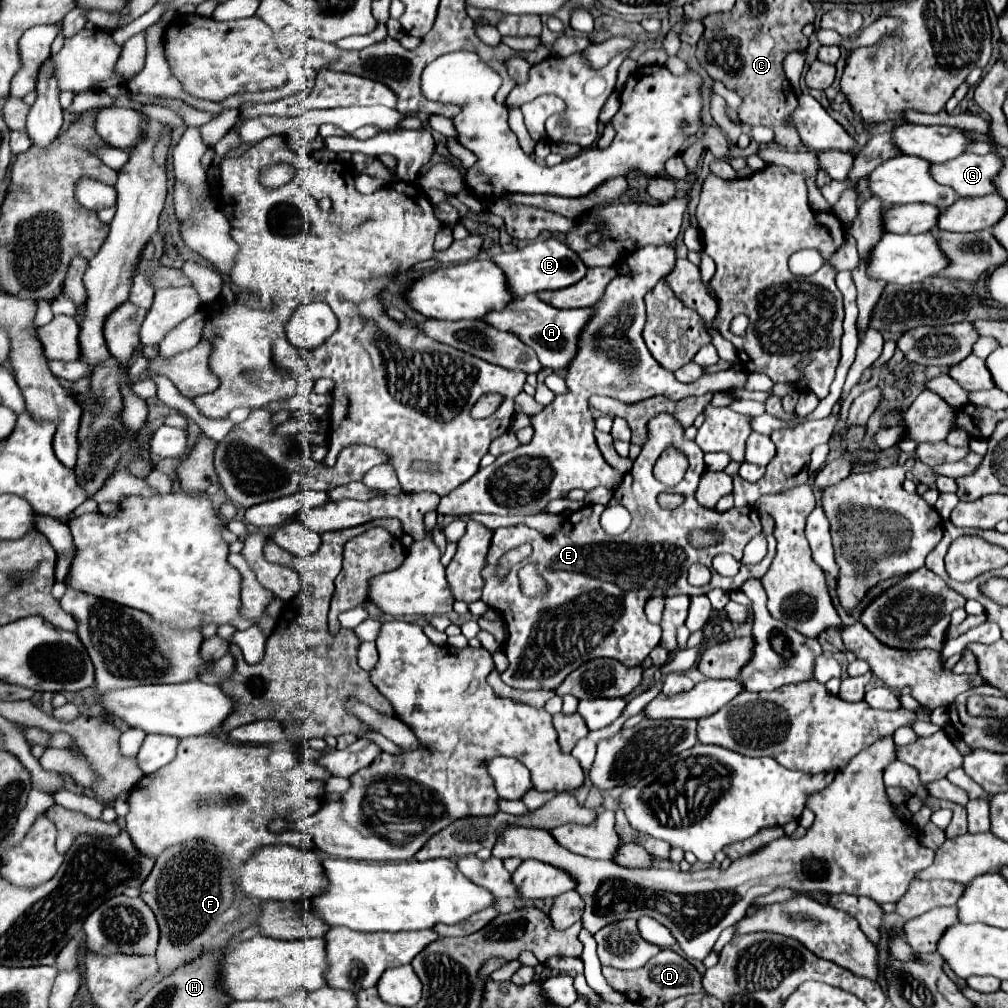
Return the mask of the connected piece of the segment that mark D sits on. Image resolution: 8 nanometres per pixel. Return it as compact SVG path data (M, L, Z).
M663 949L659 955L655 955L651 961L647 961L647 965L641 969L619 971L619 969L611 969L611 967L603 967L603 977L615 991L627 995L631 1001L641 1003L641 1005L651 1003L651 999L653 999L653 1005L663 1005L681 995L701 991L701 973L673 949Z

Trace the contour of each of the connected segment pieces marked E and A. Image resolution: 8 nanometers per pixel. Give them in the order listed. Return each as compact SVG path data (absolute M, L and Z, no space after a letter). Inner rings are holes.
M661 413L651 419L649 441L643 445L633 469L625 473L621 485L611 497L611 505L623 503L633 515L633 521L625 533L609 535L601 529L599 515L603 513L605 505L585 505L583 509L571 513L561 531L557 531L553 537L545 537L521 523L495 531L487 553L489 565L483 571L485 587L481 599L501 613L509 631L503 645L509 659L509 669L501 673L501 679L509 687L555 691L571 671L597 657L617 659L627 667L641 665L661 641L661 627L649 623L645 617L643 607L647 599L671 597L679 593L691 595L687 569L693 563L711 563L715 555L727 551L737 561L743 559L745 545L755 535L761 535L759 513L753 507L733 507L725 513L701 507L695 499L695 489L703 471L703 451L695 445L695 441L683 439L683 429L673 417ZM665 449L679 449L689 461L689 471L673 489L663 487L653 475L653 465ZM661 491L683 493L687 499L673 511L661 509L657 505L657 495ZM709 525L723 533L721 541L707 549L693 547L689 543L691 531L707 529ZM521 539L533 545L533 553L527 557L527 563L539 561L539 573L551 585L551 591L545 597L531 599L519 591L517 571L523 567L521 563L513 565L503 579L497 577L501 555L519 547L523 543Z
M525 295L523 299L515 299L505 309L493 311L483 321L487 321L489 325L493 325L501 331L511 331L511 333L519 335L519 339L523 339L525 345L535 349L543 367L559 371L559 369L567 369L571 365L571 359L575 359L579 335L581 335L583 327L587 325L587 319L591 319L591 315L593 315L593 307L563 311L563 309L543 303L537 295Z

